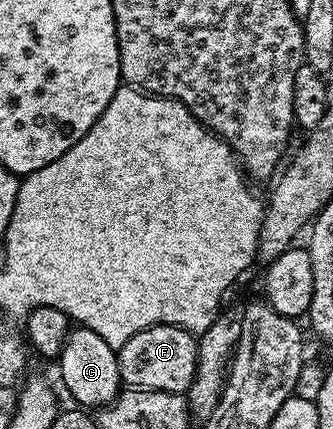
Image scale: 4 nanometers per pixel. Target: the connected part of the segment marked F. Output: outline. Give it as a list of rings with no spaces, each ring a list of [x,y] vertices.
[[[165,323],[134,333],[118,348],[121,380],[132,389],[184,395],[195,379],[197,340],[192,332]]]

